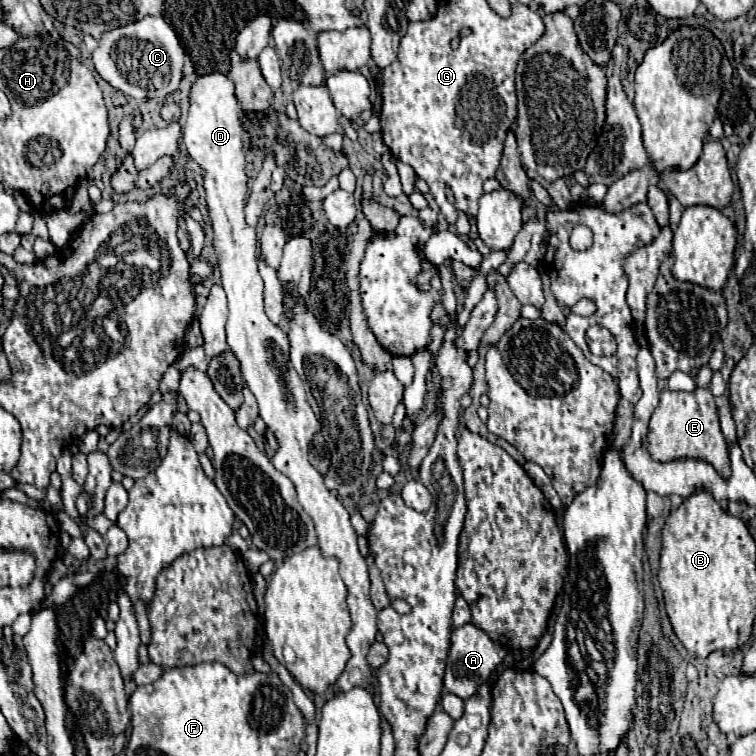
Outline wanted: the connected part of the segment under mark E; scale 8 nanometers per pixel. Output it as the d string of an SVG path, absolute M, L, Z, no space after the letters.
M696 388L692 394L664 390L660 392L660 406L652 414L648 430L648 452L656 462L672 462L682 458L704 460L714 466L714 470L728 480L730 478L730 458L728 442L720 432L716 402L708 388Z

